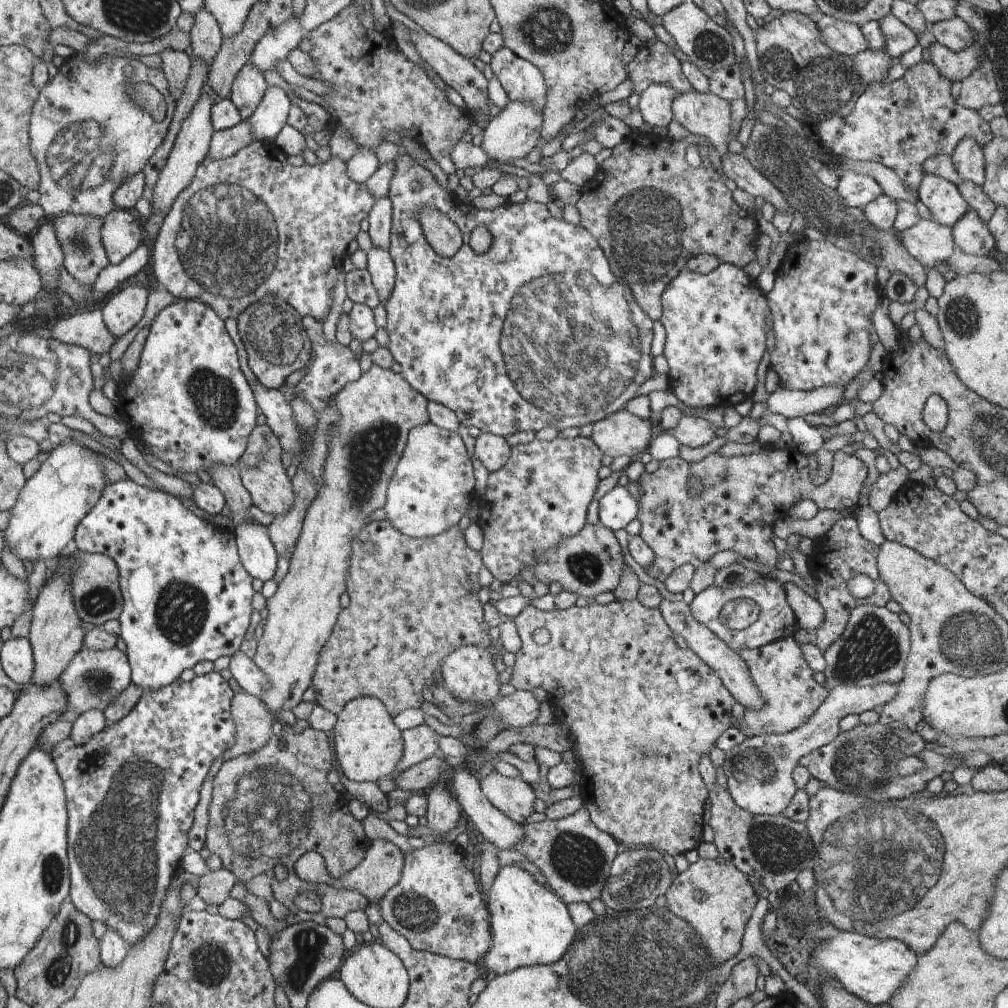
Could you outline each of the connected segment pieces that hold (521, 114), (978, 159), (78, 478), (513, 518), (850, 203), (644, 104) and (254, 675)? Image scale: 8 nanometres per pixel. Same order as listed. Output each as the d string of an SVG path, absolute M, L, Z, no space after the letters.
M509 100L508 105L500 114L491 118L484 128L480 147L490 159L512 165L515 160L526 158L539 142L542 122L544 122L542 108L532 105L528 100Z
M965 137L951 155L951 162L958 177L978 186L983 186L986 181L981 148L971 137Z
M72 439L55 446L9 511L7 528L2 531L4 548L12 550L20 560L30 562L54 559L70 549L79 524L106 488L103 470L98 454L82 443Z
M582 436L566 440L557 437L551 442L535 438L528 444L513 447L509 463L497 472L490 473L486 494L479 499L482 514L477 522L484 531L481 552L488 578L495 577L502 584L519 579L520 568L523 565L531 570L537 563L538 554L544 554L550 547L556 547L563 539L575 536L585 528L586 512L600 482L600 460L602 450L591 438Z
M844 171L840 174L835 192L848 207L860 208L864 208L866 204L883 194L873 177L853 171Z
M651 85L640 96L638 109L650 127L668 127L673 120L672 106L678 94L665 85Z
M234 654L229 668L232 677L246 693L261 697L269 687L265 673L246 654Z

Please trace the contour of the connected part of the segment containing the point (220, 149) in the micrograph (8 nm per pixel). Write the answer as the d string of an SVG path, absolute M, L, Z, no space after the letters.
M242 120L233 128L213 133L208 156L212 159L226 159L242 151L253 141L252 125Z

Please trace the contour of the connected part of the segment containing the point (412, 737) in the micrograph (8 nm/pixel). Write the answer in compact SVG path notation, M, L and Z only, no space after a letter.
M425 723L402 732L404 740L403 756L397 768L392 772L391 778L410 769L413 765L422 763L439 753L437 744L438 734Z

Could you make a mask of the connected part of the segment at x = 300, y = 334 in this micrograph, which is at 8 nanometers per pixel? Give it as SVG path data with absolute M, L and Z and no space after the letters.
M273 295L256 301L237 317L242 343L248 353L248 366L262 387L280 389L292 372L306 366L310 358L311 331L306 330L302 319L292 306Z

